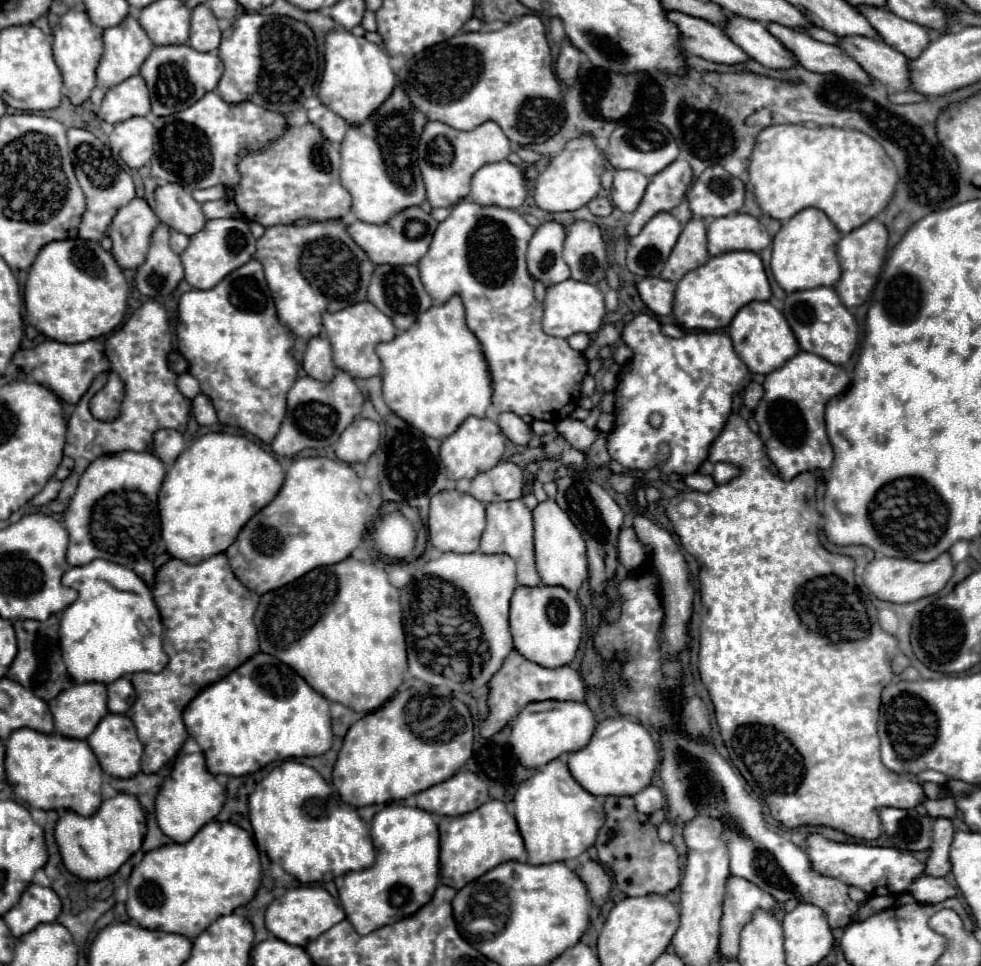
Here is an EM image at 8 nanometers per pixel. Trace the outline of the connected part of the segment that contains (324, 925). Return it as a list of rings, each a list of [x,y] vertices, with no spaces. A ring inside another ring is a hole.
[[[301,885],[295,889],[289,889],[285,895],[275,899],[267,911],[265,911],[265,925],[267,929],[281,941],[305,947],[309,941],[317,939],[321,933],[337,925],[345,919],[345,911],[335,903],[335,899],[317,885]]]

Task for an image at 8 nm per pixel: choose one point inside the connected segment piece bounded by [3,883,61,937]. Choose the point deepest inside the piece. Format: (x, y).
(38, 904)

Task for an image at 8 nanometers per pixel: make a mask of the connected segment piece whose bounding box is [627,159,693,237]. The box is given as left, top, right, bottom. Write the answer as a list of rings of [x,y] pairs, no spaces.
[[[675,159],[669,167],[651,177],[647,191],[627,225],[627,237],[635,237],[653,215],[677,207],[685,197],[691,179],[691,165],[683,159]]]

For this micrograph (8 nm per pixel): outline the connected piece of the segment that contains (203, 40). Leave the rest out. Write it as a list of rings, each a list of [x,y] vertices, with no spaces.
[[[203,3],[197,5],[191,11],[191,35],[189,45],[195,51],[217,51],[221,43],[221,29],[217,25],[215,15],[211,15],[211,9]]]

